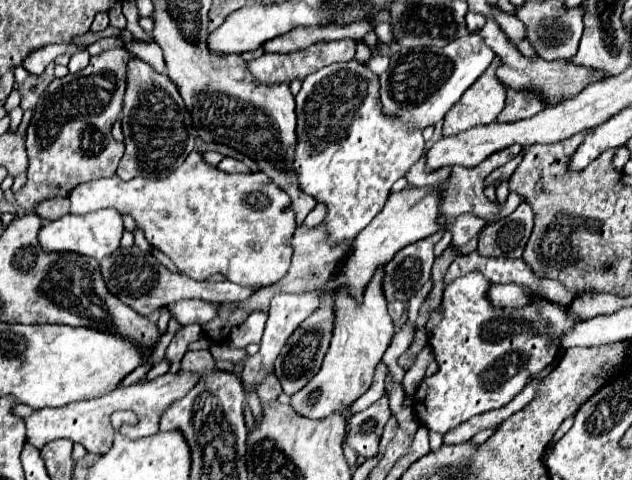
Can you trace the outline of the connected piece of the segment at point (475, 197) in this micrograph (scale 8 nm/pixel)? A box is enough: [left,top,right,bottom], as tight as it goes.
[442,144,524,220]

